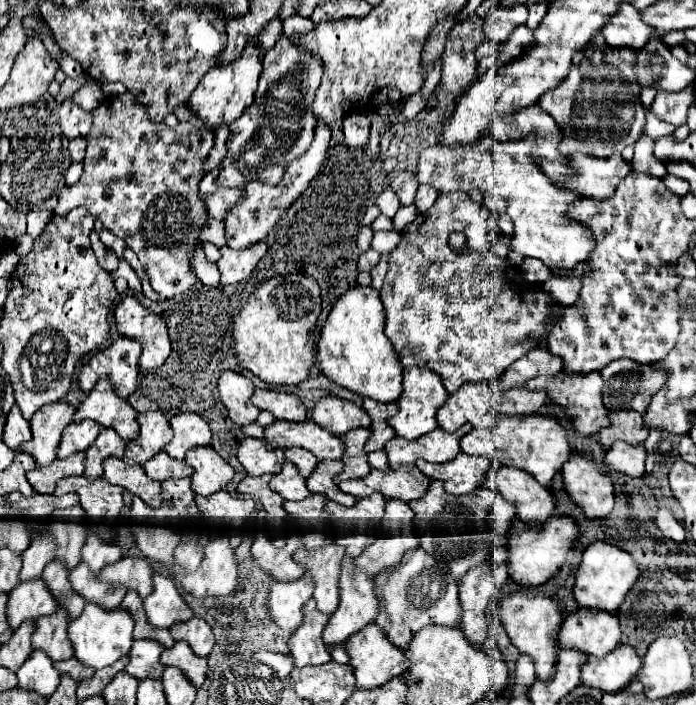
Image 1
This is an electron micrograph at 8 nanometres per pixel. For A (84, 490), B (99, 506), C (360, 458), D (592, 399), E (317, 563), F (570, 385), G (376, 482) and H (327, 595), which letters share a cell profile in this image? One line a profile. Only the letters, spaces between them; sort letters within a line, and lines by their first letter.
A B
C
D F
E H
G

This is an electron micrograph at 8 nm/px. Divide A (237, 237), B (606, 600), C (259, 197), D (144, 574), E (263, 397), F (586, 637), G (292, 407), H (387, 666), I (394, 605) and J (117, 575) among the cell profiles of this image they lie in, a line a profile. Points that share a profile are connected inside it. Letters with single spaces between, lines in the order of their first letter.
A C
B
D J
E G
F
H
I

